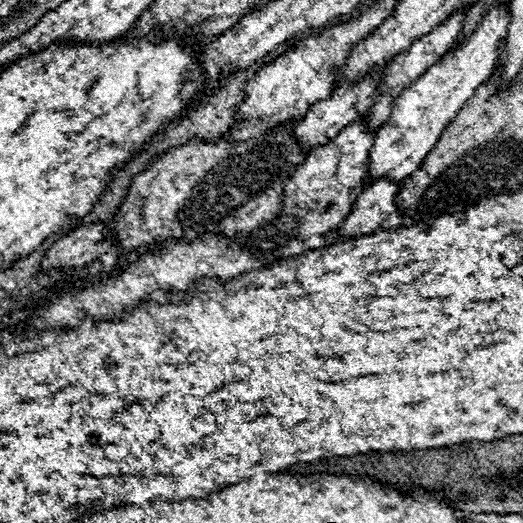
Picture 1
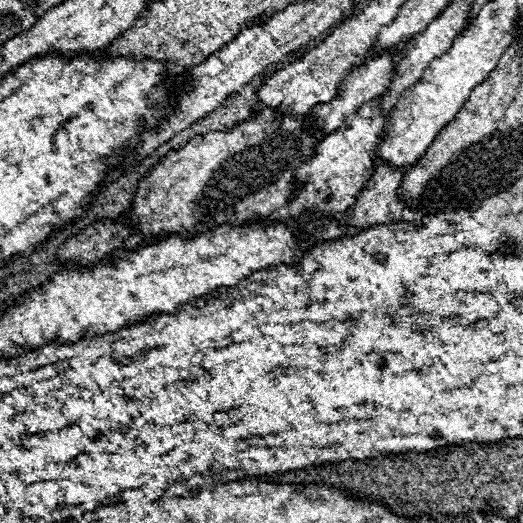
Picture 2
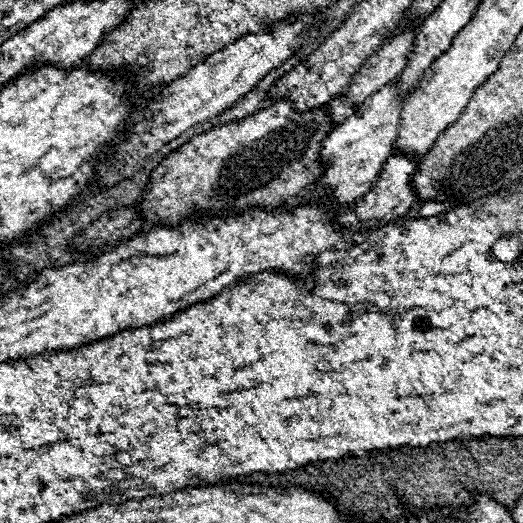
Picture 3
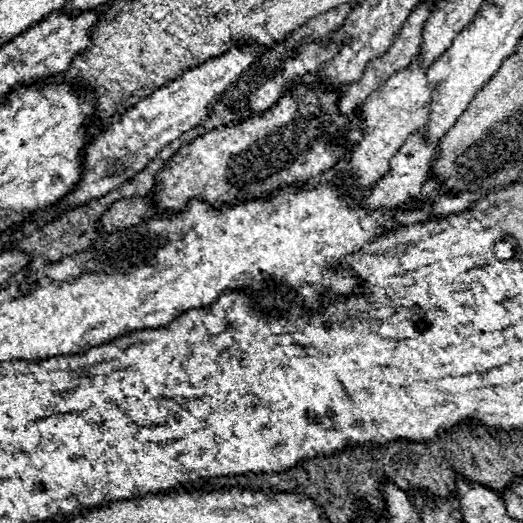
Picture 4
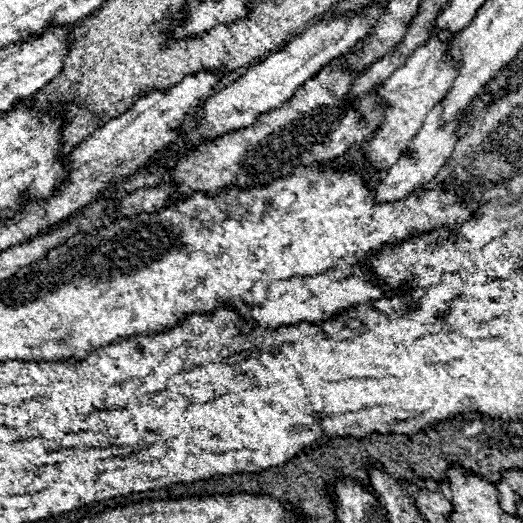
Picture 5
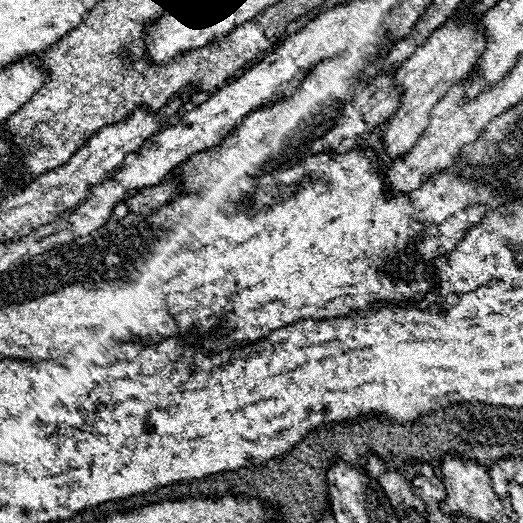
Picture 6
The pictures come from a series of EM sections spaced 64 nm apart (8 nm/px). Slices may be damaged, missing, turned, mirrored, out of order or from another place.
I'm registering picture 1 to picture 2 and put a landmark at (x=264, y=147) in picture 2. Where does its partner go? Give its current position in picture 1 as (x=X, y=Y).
(x=263, y=147)

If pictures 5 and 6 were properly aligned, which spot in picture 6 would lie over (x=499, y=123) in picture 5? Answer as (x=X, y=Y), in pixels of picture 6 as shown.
(x=499, y=129)

